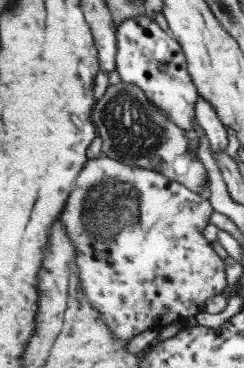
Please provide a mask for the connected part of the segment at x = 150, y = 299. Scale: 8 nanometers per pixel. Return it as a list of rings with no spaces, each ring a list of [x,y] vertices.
[[[105,154],[95,159],[88,158],[77,175],[74,182],[74,190],[66,200],[64,208],[65,210],[61,214],[61,222],[65,224],[65,232],[67,232],[69,240],[75,246],[75,264],[77,264],[77,270],[79,270],[78,276],[79,280],[81,280],[83,294],[89,300],[89,304],[103,316],[105,324],[111,328],[111,334],[117,340],[130,342],[132,338],[135,338],[137,334],[141,334],[144,330],[156,330],[160,332],[162,327],[169,326],[169,324],[173,324],[173,322],[177,322],[182,318],[195,317],[199,312],[204,312],[205,302],[209,298],[222,294],[224,288],[227,286],[224,260],[215,252],[211,243],[203,235],[203,229],[209,224],[209,218],[211,218],[211,214],[214,211],[211,203],[209,203],[209,199],[193,193],[182,184],[170,181],[159,172],[121,163],[107,157]]]

